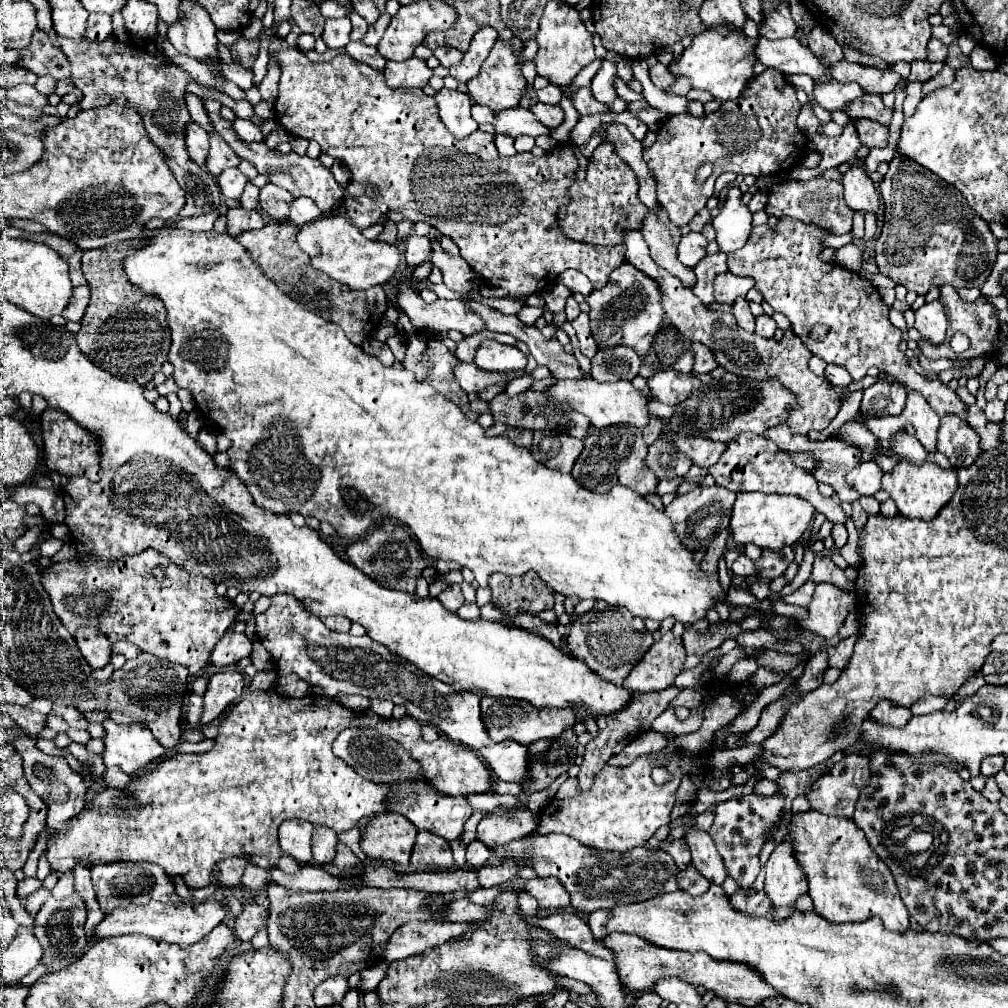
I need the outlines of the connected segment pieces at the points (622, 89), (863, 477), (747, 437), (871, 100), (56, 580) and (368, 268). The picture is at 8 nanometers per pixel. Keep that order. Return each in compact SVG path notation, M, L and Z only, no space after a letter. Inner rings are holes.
M620 77L616 79L616 93L618 93L618 97L622 97L624 101L638 101L638 99L642 99L642 93L632 91Z
M874 461L860 463L846 475L846 483L854 487L860 495L874 495L880 491L880 479L882 479L882 469Z
M742 433L738 435L734 441L728 443L726 453L722 455L722 461L718 461L718 465L712 465L708 469L708 473L716 479L718 485L730 489L730 491L760 491L760 493L780 493L780 495L798 495L802 499L806 499L808 503L812 503L816 507L816 511L824 513L826 519L830 519L832 523L844 523L846 515L840 507L840 503L832 497L822 497L822 493L818 491L818 481L804 471L802 467L794 465L794 461L790 459L788 453L784 453L778 445L774 445L774 441L760 437L760 435L752 435L752 433Z
M862 95L854 101L850 101L850 105L846 103L844 105L844 111L848 113L850 119L858 119L858 117L866 117L866 119L874 119L882 125L890 125L890 119L892 119L892 111L894 109L888 109L884 107L882 103L882 97L880 95Z
M154 549L116 563L102 563L90 555L56 563L52 573L42 573L42 585L52 599L54 613L70 633L82 625L94 625L112 643L126 639L146 653L186 667L192 675L204 669L216 641L236 623L242 611L234 601L214 591L212 579L188 575ZM156 565L166 571L162 583L152 577Z
M322 217L300 227L298 245L310 255L310 265L314 269L350 289L368 289L386 283L400 263L400 249L396 245L366 239L348 217Z

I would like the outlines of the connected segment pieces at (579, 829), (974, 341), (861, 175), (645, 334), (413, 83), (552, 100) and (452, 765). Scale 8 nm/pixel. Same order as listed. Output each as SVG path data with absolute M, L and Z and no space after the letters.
M640 755L630 767L610 767L602 769L602 773L594 779L594 789L586 793L586 797L578 797L578 781L568 779L560 785L556 799L540 813L540 823L536 833L564 833L568 837L576 837L586 847L598 851L630 851L634 847L644 845L658 827L670 823L670 811L676 803L676 791L680 785L680 769L678 755L668 763L668 771L672 773L672 781L666 785L656 785L650 777L652 769L666 759L660 755Z
M942 285L942 287L940 287L940 303L944 305L946 317L948 317L948 337L952 337L956 331L964 333L964 335L970 339L970 349L964 351L964 353L954 353L948 345L932 347L932 345L926 345L926 343L920 343L922 355L926 355L926 357L930 357L930 359L946 357L946 359L954 359L954 361L956 361L956 359L974 359L974 357L980 357L980 355L992 355L992 353L994 353L992 341L994 341L996 335L1000 333L1000 325L998 325L998 321L992 317L992 313L996 311L992 305L988 305L982 297L976 299L974 303L964 303L952 285Z
M852 167L844 173L844 201L852 211L862 213L876 213L880 207L880 193L876 191L874 183L866 177L862 167Z
M622 263L618 269L614 269L614 273L610 273L606 287L592 291L586 301L590 305L592 337L596 339L598 349L626 345L642 357L648 353L664 319L658 285L654 285L654 281L650 281L644 273L638 273L630 263Z
M412 57L402 63L388 61L384 67L386 83L392 89L398 87L426 87L428 79L432 77L432 69L426 65L426 61Z
M548 85L548 87L538 91L538 101L542 101L542 103L558 105L560 99L562 99L562 89L558 89L556 85Z
M366 711L362 717L360 717L362 725L368 725L368 727L374 727L378 729L382 735L388 735L392 739L396 739L398 743L404 745L404 749L408 749L412 753L412 757L416 761L420 761L420 765L424 767L424 773L426 773L426 779L440 791L440 793L446 793L446 795L458 795L458 791L462 791L462 795L466 793L488 793L490 787L492 787L492 781L490 781L490 771L486 769L486 765L480 761L480 757L470 751L470 749L464 749L462 745L446 739L446 737L440 737L436 739L434 743L426 743L422 737L420 737L420 723L414 721L414 717L406 715L402 719L380 719L376 717L372 711Z

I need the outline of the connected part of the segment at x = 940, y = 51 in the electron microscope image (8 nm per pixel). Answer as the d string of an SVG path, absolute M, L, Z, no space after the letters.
M930 39L928 43L928 61L946 61L946 45L938 39Z

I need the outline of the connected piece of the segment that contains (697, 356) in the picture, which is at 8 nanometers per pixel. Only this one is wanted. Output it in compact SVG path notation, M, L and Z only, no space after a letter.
M692 343L690 351L694 353L694 367L692 367L692 371L696 371L696 373L710 373L712 369L718 367L714 357L710 357L710 349L706 349L706 345Z

